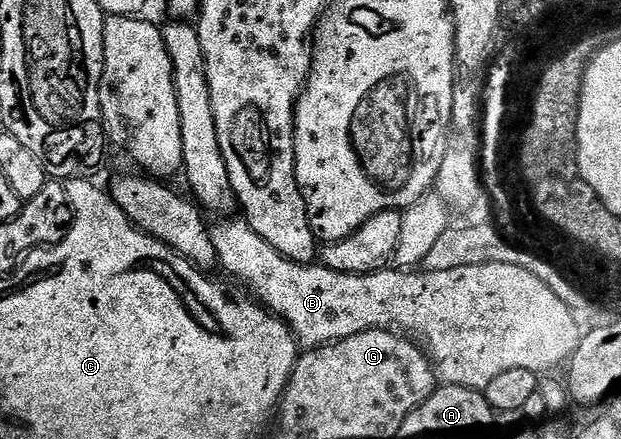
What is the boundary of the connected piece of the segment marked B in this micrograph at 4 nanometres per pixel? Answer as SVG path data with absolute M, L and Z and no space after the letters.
M224 217L220 224L211 228L212 240L214 241L214 249L216 250L216 258L219 266L225 267L231 278L237 284L243 285L259 302L263 303L272 314L284 320L291 328L293 334L298 336L301 344L307 345L309 348L323 347L325 343L336 343L340 339L352 337L354 333L369 331L375 327L383 327L385 329L395 329L400 333L407 333L409 336L415 337L422 344L427 356L432 360L433 368L441 380L445 384L453 387L470 387L473 389L482 389L486 385L490 385L490 381L494 381L494 377L498 377L501 373L506 373L509 369L530 369L537 373L551 372L551 367L567 364L569 359L575 352L576 347L580 343L582 336L582 328L578 320L577 312L571 311L558 297L558 293L554 293L554 289L550 289L550 285L543 283L538 277L534 277L534 273L530 273L526 269L522 269L518 265L506 265L505 263L487 263L486 265L470 265L462 269L446 269L445 271L426 271L423 269L385 269L383 271L372 271L368 275L356 275L355 273L340 273L329 267L311 263L295 263L286 257L282 257L282 253L278 253L278 249L274 249L274 245L270 245L270 241L266 241L262 237L258 237L258 233L254 233L254 229L248 224L247 219L243 217Z

